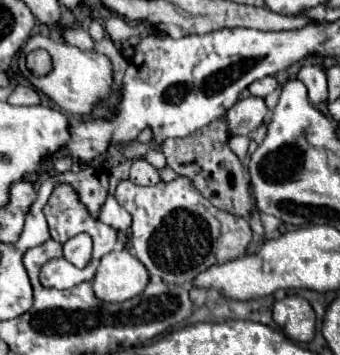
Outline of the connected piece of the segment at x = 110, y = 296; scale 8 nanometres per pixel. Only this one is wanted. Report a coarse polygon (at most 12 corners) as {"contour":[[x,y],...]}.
{"contour":[[130,249],[100,259],[96,297],[120,303],[136,297],[150,275]]}

